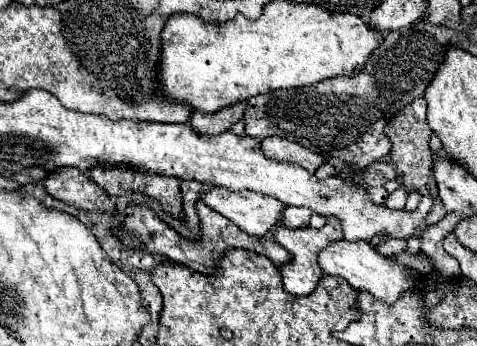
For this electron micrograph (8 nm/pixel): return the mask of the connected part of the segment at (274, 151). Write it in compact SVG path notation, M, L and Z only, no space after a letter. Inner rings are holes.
M267 137L261 141L261 149L265 153L265 157L269 159L277 159L277 161L289 161L289 163L297 163L303 169L315 173L317 167L321 167L323 163L327 163L325 157L321 157L319 153L313 153L293 141L287 139L279 139L279 137Z

